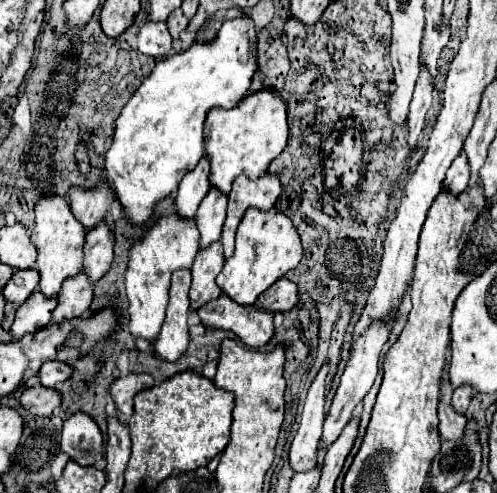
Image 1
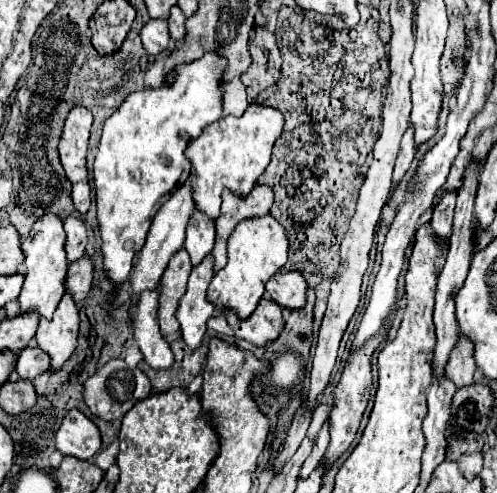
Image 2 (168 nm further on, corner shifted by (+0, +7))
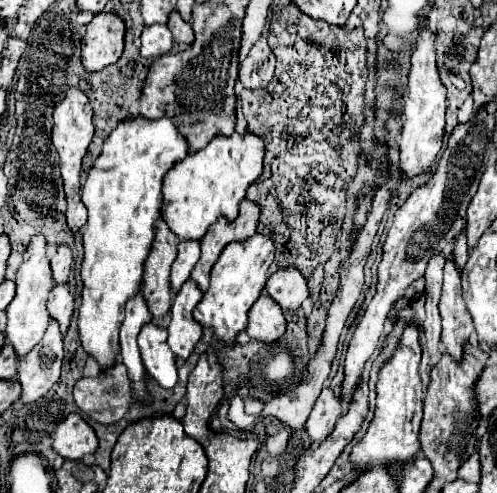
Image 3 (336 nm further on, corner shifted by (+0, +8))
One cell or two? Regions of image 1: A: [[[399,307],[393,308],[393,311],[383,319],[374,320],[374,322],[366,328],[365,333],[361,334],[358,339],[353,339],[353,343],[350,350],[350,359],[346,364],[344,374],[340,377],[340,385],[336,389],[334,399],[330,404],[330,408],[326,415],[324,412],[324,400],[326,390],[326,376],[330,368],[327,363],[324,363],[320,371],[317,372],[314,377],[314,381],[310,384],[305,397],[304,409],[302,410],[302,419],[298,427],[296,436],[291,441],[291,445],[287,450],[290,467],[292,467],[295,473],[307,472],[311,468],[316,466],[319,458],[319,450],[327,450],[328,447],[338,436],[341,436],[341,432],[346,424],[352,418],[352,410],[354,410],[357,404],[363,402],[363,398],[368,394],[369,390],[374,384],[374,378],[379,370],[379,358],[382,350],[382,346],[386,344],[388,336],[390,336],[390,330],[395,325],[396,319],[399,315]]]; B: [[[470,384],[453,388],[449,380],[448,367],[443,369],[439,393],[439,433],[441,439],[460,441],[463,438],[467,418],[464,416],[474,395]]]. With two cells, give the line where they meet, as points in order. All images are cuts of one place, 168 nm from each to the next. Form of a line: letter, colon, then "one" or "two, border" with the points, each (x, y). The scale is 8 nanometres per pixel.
A: two, border (325, 415), (317, 441), (319, 449)
B: two, border (454, 388), (450, 403), (456, 412), (463, 415)

